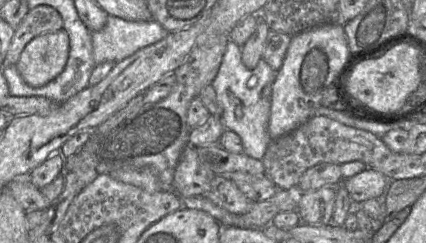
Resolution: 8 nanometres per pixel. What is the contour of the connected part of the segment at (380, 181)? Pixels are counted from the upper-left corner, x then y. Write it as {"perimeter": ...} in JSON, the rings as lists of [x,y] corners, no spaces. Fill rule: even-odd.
{"perimeter":[[[367,169],[342,181],[353,202],[359,204],[369,199],[383,197],[390,181],[393,180],[389,180],[376,170]]]}

